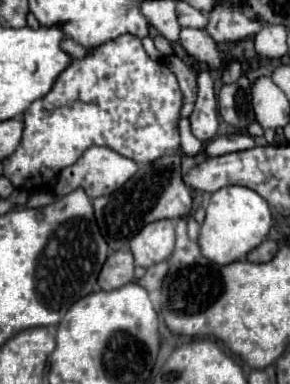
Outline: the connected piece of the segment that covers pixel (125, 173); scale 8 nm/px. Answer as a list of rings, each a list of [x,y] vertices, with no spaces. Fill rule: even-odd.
[[[94,145],[94,147],[86,149],[86,151],[82,153],[82,157],[80,157],[74,165],[64,167],[64,169],[60,171],[58,181],[56,181],[56,185],[51,188],[50,192],[31,195],[25,205],[16,206],[16,209],[27,207],[37,209],[44,207],[60,199],[60,197],[72,193],[72,191],[78,189],[78,187],[82,187],[90,199],[96,199],[96,197],[100,197],[100,195],[110,195],[110,193],[114,193],[118,187],[122,187],[122,183],[126,183],[126,181],[136,173],[136,169],[138,169],[136,161],[132,161],[132,159],[128,159],[128,157],[124,157],[124,155],[116,153],[116,151],[112,151],[110,147],[96,147],[96,145]]]

